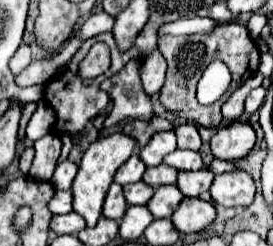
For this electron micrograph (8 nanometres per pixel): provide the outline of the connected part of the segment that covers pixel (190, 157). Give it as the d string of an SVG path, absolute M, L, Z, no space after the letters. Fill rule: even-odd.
M175 150L167 154L163 162L177 170L201 170L203 168L203 160L199 152L191 152L191 150Z

